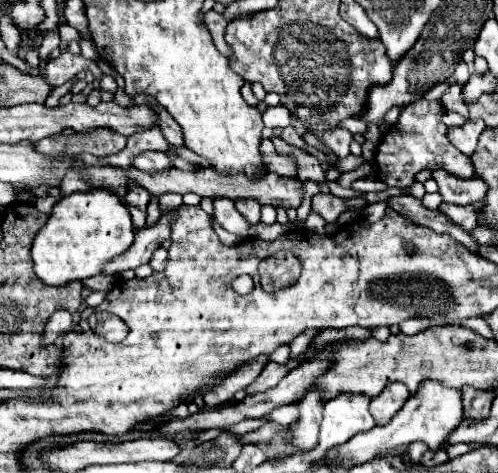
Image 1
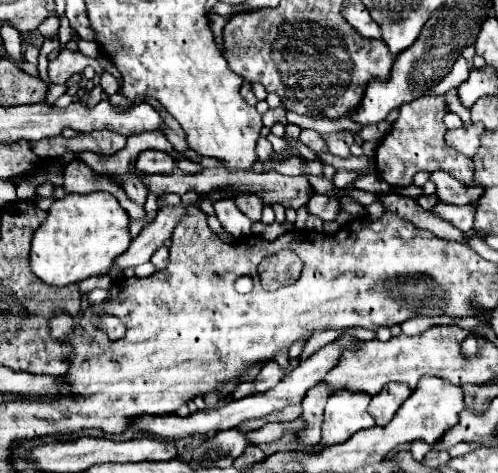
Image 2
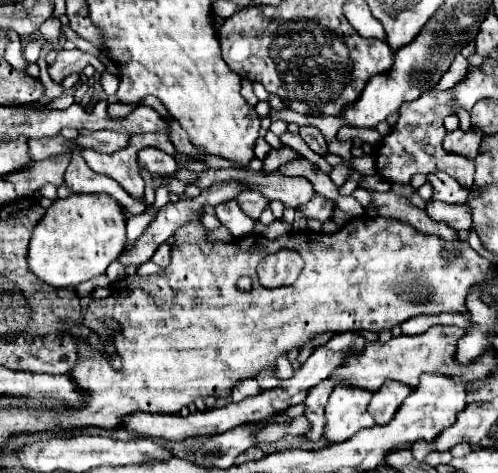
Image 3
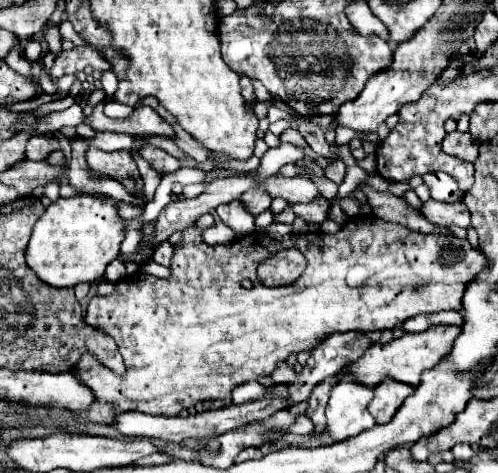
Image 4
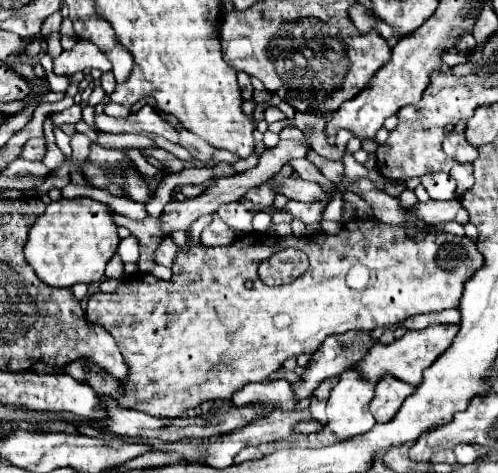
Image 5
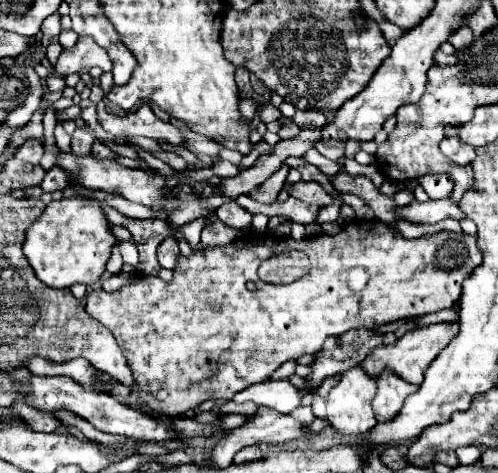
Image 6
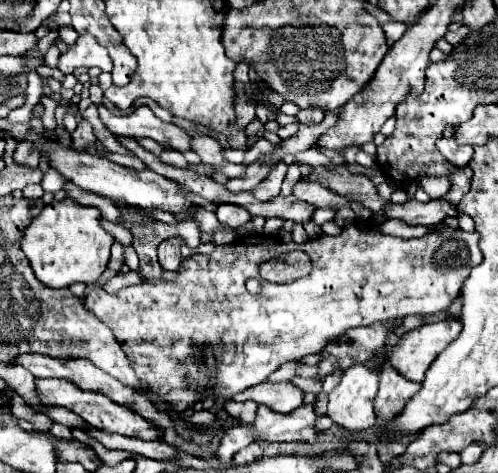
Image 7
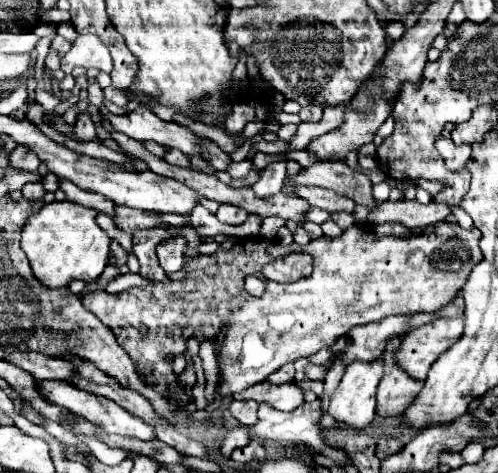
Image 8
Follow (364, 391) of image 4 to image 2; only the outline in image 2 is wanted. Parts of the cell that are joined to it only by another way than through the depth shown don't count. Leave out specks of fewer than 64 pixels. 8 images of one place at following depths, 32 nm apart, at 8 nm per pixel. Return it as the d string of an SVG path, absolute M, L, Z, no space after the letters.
M338 390L328 398L324 408L324 424L322 424L322 440L318 448L308 454L320 454L324 448L346 442L358 430L366 430L374 426L374 418L368 414L370 396L364 392L348 392Z

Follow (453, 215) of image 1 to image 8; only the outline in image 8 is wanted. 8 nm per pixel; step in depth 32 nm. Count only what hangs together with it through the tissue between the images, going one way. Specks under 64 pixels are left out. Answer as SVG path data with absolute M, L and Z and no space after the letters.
M402 200L402 202L380 202L378 208L374 208L368 214L368 222L372 226L384 224L384 222L400 222L408 228L426 228L430 224L442 222L450 214L448 204L430 202L420 204L416 200Z

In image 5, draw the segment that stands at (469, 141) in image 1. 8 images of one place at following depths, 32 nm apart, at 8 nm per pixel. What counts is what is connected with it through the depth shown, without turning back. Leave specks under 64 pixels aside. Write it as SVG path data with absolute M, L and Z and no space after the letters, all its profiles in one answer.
M458 132L446 134L444 144L442 144L442 150L444 150L450 158L454 158L454 160L458 160L458 162L462 162L462 164L474 162L476 156L478 156L478 148L472 148L472 146L464 140L464 136L458 134Z

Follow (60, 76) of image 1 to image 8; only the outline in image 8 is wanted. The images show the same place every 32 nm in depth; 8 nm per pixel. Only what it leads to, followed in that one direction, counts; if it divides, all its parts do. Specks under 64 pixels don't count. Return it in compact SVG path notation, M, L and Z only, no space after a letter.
M80 34L72 44L70 52L60 58L60 70L64 74L72 74L74 68L98 68L102 72L112 70L112 58L108 48L100 42L98 36Z

